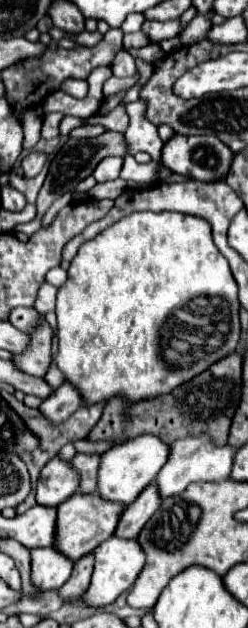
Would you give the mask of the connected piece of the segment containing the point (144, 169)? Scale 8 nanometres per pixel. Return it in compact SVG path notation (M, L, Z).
M131 155L125 157L125 165L121 169L121 179L123 181L135 181L139 185L151 185L159 181L159 163L149 161L149 163L137 163Z

